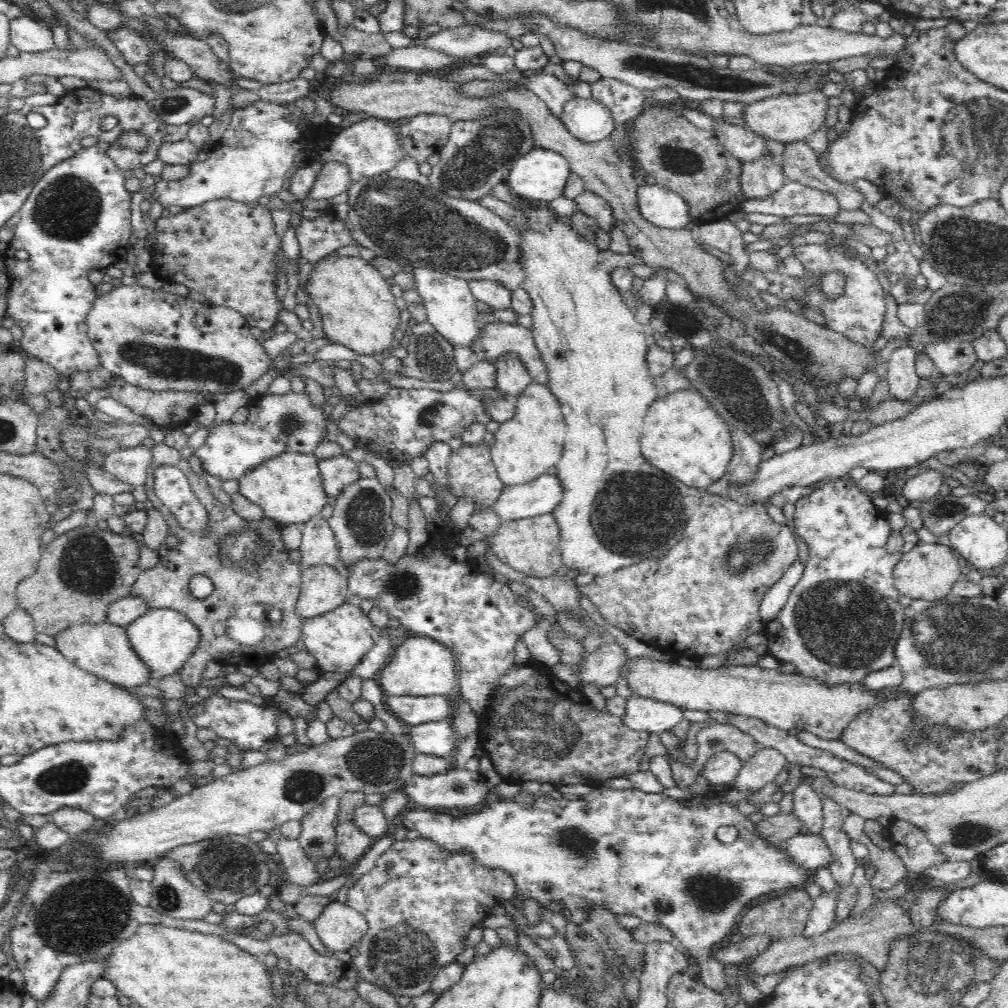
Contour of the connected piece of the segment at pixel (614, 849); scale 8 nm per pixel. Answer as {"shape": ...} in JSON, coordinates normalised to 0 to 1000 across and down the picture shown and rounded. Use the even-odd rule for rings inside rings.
{"shape":[[[589,783],[586,787],[571,794],[563,793],[548,793],[538,789],[532,796],[530,796],[529,802],[520,802],[517,800],[516,793],[504,793],[498,794],[493,792],[489,796],[481,798],[478,804],[471,807],[462,808],[446,808],[446,807],[431,807],[428,804],[421,802],[414,802],[408,800],[405,802],[403,807],[400,807],[397,813],[393,814],[393,817],[399,821],[405,823],[413,823],[417,826],[417,830],[427,830],[431,832],[433,836],[437,836],[438,840],[444,841],[446,845],[466,845],[470,848],[470,853],[473,857],[480,858],[480,860],[496,861],[500,864],[504,864],[512,876],[510,895],[518,896],[524,891],[530,891],[540,901],[546,894],[554,894],[558,896],[560,908],[565,916],[579,917],[581,911],[584,908],[584,901],[587,898],[593,898],[603,902],[610,908],[618,908],[619,906],[625,906],[638,914],[644,916],[653,916],[664,925],[667,925],[675,933],[675,937],[683,942],[682,946],[687,946],[690,952],[692,952],[692,958],[689,959],[689,966],[696,972],[696,974],[706,981],[721,987],[722,977],[718,973],[718,958],[714,955],[708,946],[708,938],[712,935],[716,935],[722,927],[729,925],[731,913],[730,909],[742,901],[746,897],[746,893],[754,891],[754,889],[761,890],[762,887],[770,887],[770,885],[776,885],[782,881],[792,881],[792,879],[800,879],[800,875],[806,873],[806,865],[800,863],[800,860],[790,856],[790,853],[784,852],[780,844],[777,841],[777,835],[774,837],[764,837],[756,828],[753,828],[750,823],[750,817],[740,810],[736,808],[730,800],[726,798],[720,798],[720,796],[708,796],[700,802],[685,802],[685,800],[677,800],[673,793],[669,793],[659,787],[647,788],[646,786],[639,786],[635,783],[621,783],[621,784],[609,784],[609,783]],[[716,819],[727,819],[732,822],[732,829],[730,833],[725,836],[718,837],[712,833],[710,826],[712,821]]]}

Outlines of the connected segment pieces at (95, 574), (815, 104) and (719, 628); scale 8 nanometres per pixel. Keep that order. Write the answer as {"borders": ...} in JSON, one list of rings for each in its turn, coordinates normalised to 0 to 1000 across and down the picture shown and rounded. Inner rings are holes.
{"borders":[[[[80,520],[55,532],[46,544],[50,548],[50,554],[42,554],[38,567],[24,573],[20,576],[20,581],[17,581],[19,601],[33,613],[35,627],[55,632],[56,628],[71,620],[105,616],[107,602],[115,595],[130,589],[131,582],[140,568],[137,563],[140,542],[138,533],[127,528],[113,529],[86,520]],[[65,548],[71,548],[73,554],[63,554]]],[[[804,89],[794,93],[770,93],[770,95],[762,95],[752,101],[740,103],[736,117],[750,133],[784,142],[798,140],[798,137],[816,127],[821,107],[823,107],[821,96],[814,89]]],[[[698,487],[692,507],[687,511],[687,514],[683,517],[682,523],[679,526],[679,534],[675,536],[673,540],[669,540],[659,552],[639,556],[638,558],[627,560],[627,562],[621,563],[615,563],[615,566],[607,567],[599,571],[591,571],[583,580],[573,581],[572,587],[574,587],[576,592],[581,591],[581,593],[593,603],[599,615],[611,621],[611,623],[619,625],[619,627],[625,629],[625,631],[644,639],[652,648],[663,650],[663,645],[671,645],[671,651],[678,650],[684,654],[696,653],[696,651],[700,651],[700,649],[718,649],[718,647],[724,647],[728,641],[737,638],[744,629],[748,629],[748,627],[758,627],[760,618],[756,615],[756,610],[754,610],[754,600],[757,591],[766,580],[770,579],[776,571],[778,571],[778,568],[784,563],[784,561],[793,555],[790,533],[785,519],[776,521],[768,518],[756,499],[748,499],[744,502],[736,501],[736,499],[722,495],[722,493],[716,493],[715,491]]]]}

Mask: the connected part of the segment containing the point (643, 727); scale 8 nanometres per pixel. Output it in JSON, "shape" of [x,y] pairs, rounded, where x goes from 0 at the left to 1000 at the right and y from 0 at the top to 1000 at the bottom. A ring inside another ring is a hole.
{"shape":[[[625,688],[618,718],[627,725],[659,726],[678,714],[678,704],[669,698]]]}

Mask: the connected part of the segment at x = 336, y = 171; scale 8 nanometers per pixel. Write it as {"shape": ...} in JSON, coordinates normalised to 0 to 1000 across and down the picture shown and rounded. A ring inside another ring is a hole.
{"shape":[[[321,163],[308,188],[306,196],[326,198],[345,189],[346,183],[345,169],[340,163]]]}

